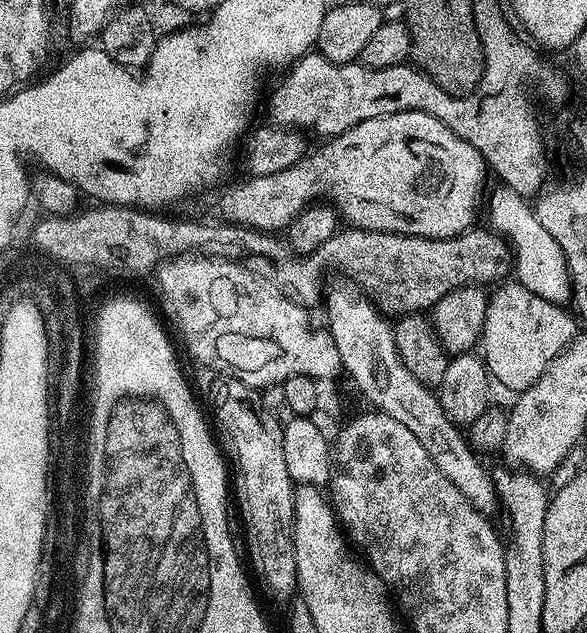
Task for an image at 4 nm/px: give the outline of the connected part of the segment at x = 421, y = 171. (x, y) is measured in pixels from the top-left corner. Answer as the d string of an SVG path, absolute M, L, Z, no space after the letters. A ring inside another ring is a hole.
M407 110L406 112L394 112L390 116L374 116L374 120L362 120L362 124L354 124L346 132L337 134L325 141L324 146L320 146L316 151L305 153L300 161L294 163L290 168L286 168L282 172L274 172L273 174L257 174L248 176L245 182L236 182L233 186L228 186L220 194L216 206L220 209L220 214L225 223L235 224L238 226L246 226L253 230L262 230L265 232L284 232L287 231L289 222L297 218L307 206L313 205L317 201L316 198L320 194L320 190L324 190L327 186L332 186L332 190L336 193L334 205L341 215L344 214L349 218L353 227L362 230L384 230L388 234L413 234L419 238L453 238L458 236L463 230L471 230L477 225L476 213L481 213L482 199L486 194L486 186L484 190L484 181L490 178L490 171L484 158L478 152L478 148L474 148L474 144L466 144L466 140L462 140L462 136L458 136L450 128L446 128L446 124L442 124L442 120L438 120L434 116L430 116L426 112L414 112Z

